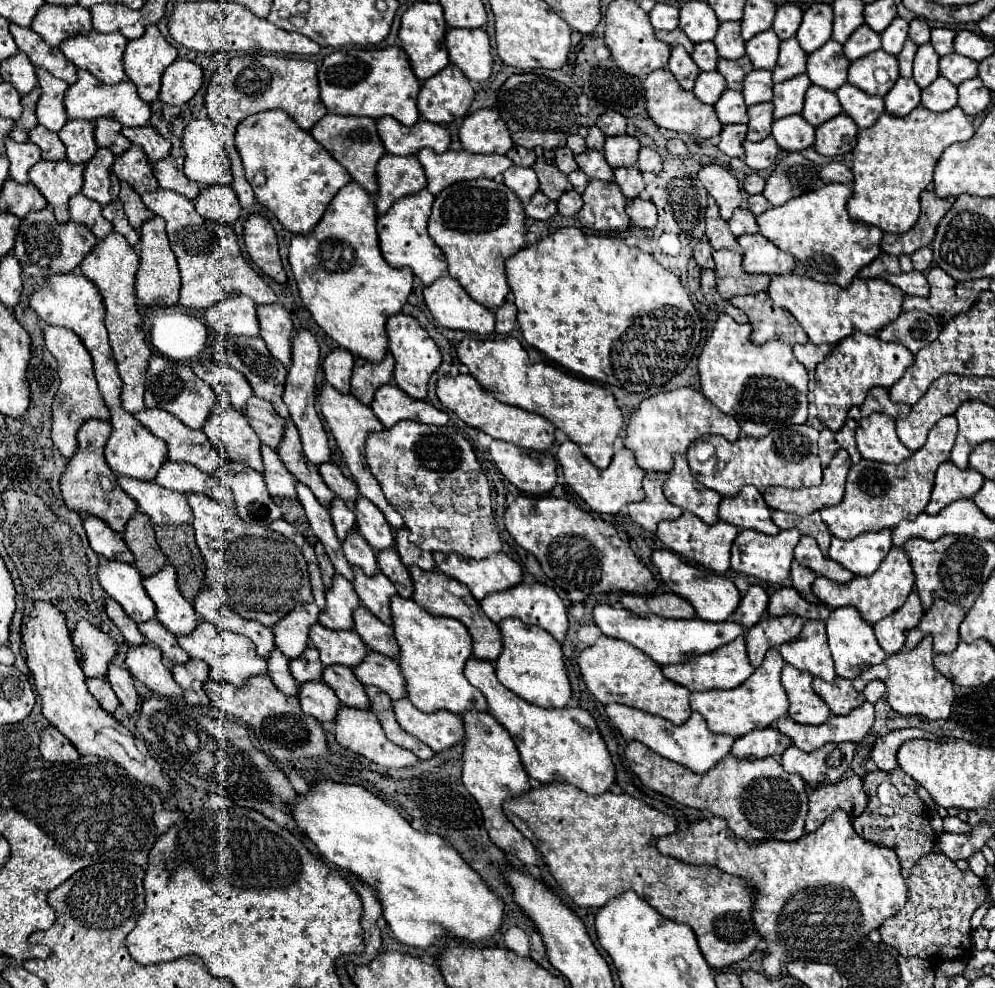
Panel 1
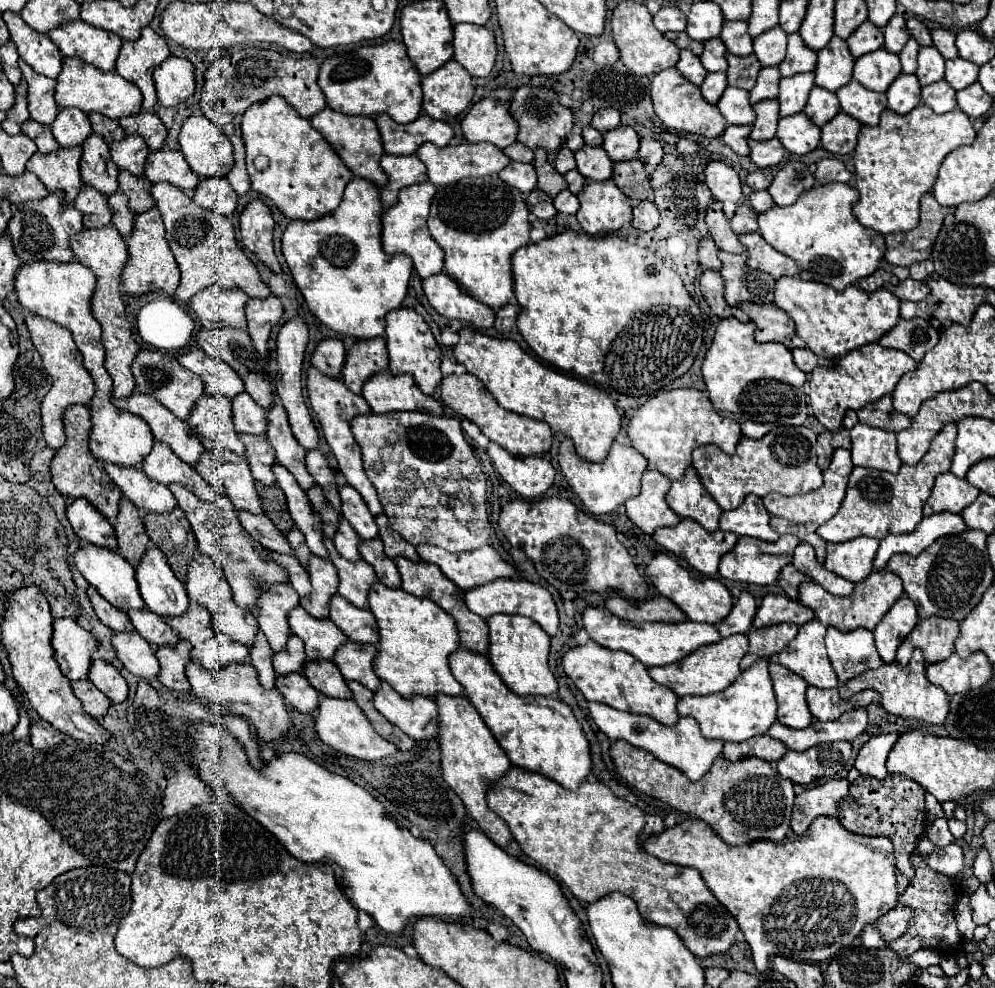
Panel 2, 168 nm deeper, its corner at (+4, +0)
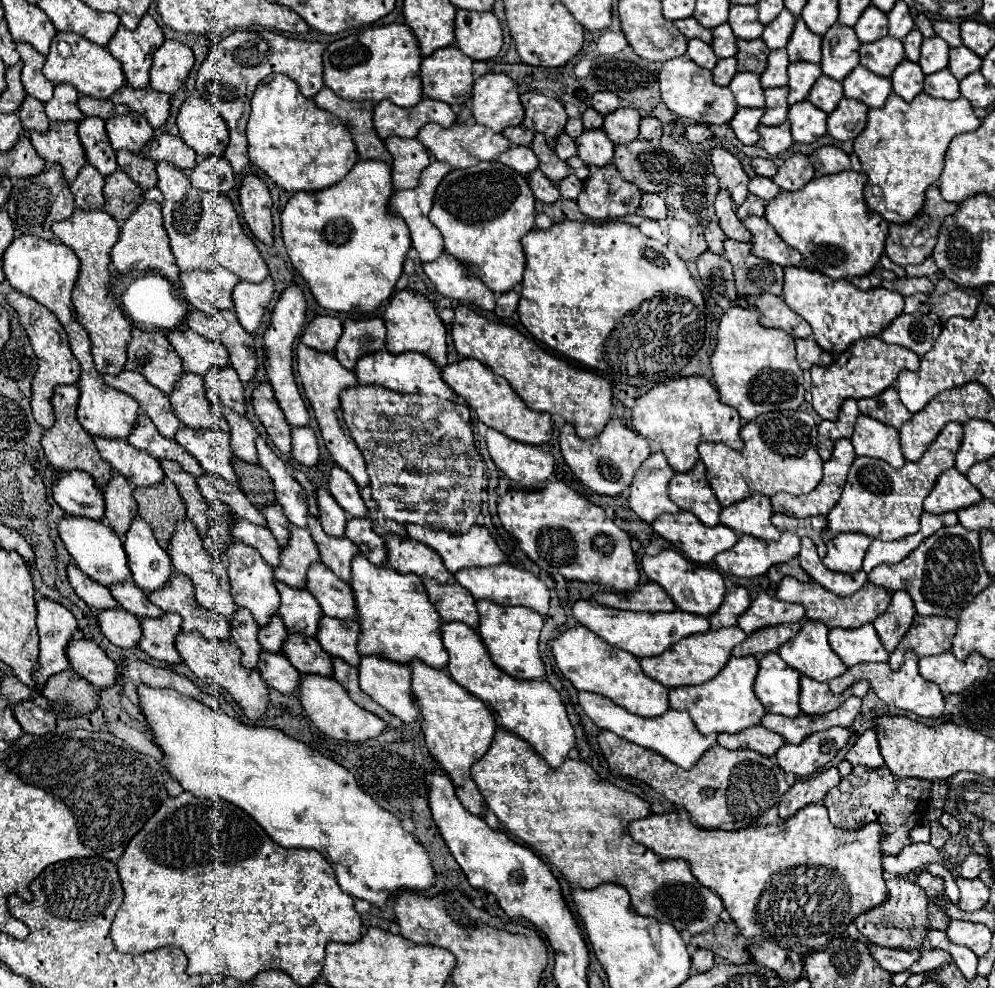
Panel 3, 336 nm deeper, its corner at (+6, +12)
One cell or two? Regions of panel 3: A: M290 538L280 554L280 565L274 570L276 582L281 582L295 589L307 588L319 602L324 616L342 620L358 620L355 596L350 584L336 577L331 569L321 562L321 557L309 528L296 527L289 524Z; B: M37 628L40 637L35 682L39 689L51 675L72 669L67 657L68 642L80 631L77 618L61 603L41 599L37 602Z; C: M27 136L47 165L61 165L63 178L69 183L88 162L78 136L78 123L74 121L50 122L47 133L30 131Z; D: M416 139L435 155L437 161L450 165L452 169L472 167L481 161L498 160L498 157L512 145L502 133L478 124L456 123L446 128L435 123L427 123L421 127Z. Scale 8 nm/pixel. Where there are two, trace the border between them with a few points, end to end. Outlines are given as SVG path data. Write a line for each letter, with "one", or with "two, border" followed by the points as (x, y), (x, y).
A: two, border (320, 562), (315, 562), (307, 570), (306, 587)
B: one
C: one
D: one

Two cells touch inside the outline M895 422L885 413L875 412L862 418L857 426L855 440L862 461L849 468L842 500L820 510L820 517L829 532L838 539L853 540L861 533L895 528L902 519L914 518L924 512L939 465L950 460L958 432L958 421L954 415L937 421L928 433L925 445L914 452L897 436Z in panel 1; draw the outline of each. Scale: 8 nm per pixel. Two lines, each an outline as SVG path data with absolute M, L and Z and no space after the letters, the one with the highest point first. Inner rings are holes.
M881 412L862 418L855 431L862 459L899 464L911 456L912 451L897 436L895 422L895 419Z
M947 415L935 423L929 431L923 447L911 452L911 456L899 464L882 463L862 459L849 468L844 496L837 505L823 507L820 517L829 532L838 539L853 540L865 532L878 532L895 528L905 518L914 518L924 512L929 503L937 469L941 463L950 460L950 451L958 432L958 421L954 415Z

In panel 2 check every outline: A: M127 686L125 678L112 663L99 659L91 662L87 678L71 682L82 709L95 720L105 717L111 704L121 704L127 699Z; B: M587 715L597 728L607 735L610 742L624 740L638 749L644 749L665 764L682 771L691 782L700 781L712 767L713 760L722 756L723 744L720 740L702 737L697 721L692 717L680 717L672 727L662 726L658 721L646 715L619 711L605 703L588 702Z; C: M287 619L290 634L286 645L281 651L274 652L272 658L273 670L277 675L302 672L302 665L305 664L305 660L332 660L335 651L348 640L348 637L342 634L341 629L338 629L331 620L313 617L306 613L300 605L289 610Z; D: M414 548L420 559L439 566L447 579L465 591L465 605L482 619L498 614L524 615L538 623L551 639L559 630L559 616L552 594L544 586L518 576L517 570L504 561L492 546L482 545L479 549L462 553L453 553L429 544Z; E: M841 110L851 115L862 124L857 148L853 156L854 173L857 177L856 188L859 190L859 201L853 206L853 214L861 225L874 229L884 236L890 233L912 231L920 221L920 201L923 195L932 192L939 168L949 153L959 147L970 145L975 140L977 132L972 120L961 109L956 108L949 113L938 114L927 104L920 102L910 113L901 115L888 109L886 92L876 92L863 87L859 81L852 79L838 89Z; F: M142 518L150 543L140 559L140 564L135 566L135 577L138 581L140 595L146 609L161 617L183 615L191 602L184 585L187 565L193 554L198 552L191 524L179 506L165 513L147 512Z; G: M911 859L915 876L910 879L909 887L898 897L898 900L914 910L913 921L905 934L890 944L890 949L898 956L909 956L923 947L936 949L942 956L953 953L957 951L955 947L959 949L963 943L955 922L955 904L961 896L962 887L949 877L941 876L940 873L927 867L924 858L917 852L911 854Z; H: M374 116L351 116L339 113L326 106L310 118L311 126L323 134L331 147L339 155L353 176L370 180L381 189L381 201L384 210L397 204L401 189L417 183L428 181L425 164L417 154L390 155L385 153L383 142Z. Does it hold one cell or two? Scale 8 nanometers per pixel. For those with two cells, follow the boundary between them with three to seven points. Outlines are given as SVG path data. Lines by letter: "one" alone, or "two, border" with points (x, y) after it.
A: two, border (88, 677), (88, 680), (111, 703)
B: one
C: two, border (290, 634), (292, 633), (302, 640), (304, 655), (307, 659)
D: two, border (518, 576), (510, 578), (500, 577), (491, 582), (473, 586), (465, 591)
E: two, border (887, 108), (880, 114), (876, 124), (864, 124), (862, 126)
F: two, border (150, 542), (163, 553), (172, 572), (184, 583)
G: one
H: two, border (384, 152), (380, 157), (379, 166), (386, 174), (387, 182), (381, 189)

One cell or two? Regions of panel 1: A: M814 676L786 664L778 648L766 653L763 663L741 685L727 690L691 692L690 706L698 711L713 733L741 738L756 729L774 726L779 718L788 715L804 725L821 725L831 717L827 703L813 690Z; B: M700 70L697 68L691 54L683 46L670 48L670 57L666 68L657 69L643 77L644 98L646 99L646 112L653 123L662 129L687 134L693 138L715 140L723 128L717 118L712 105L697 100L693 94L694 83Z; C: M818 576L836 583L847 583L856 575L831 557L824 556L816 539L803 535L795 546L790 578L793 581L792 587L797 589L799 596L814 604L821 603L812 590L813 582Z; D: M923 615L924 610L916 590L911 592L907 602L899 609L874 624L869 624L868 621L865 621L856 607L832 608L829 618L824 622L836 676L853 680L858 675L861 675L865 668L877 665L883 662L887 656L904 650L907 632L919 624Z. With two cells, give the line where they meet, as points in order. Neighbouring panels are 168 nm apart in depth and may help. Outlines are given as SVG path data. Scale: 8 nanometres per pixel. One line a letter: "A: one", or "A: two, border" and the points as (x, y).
A: two, border (786, 664), (780, 672), (780, 682), (788, 699), (788, 714)
B: two, border (666, 68), (682, 88), (691, 90)
C: two, border (794, 560), (810, 568), (817, 576)
D: two, border (872, 624), (874, 636), (887, 655)

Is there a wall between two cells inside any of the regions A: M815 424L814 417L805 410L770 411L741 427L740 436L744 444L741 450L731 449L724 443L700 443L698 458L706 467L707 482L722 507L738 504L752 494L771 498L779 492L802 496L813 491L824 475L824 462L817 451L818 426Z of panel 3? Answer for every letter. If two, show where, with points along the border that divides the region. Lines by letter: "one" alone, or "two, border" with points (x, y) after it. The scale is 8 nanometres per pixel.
A: one

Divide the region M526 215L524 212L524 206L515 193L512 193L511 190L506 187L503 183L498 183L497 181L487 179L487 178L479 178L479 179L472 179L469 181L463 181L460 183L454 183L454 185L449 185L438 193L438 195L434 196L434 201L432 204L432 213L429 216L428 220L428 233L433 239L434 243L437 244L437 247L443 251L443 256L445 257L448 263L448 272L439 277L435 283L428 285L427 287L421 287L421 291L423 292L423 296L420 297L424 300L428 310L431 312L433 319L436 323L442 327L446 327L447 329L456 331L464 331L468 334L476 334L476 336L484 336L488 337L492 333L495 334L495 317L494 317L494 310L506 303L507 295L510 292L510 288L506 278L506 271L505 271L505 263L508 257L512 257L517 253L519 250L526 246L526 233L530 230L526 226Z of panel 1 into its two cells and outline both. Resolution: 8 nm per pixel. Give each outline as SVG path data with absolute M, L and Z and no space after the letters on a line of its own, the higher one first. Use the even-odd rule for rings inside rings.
M479 178L454 183L434 196L432 213L428 220L428 233L437 247L443 251L448 263L447 273L463 286L473 300L496 310L506 303L510 292L505 271L506 259L526 246L525 235L530 230L526 226L526 219L523 204L504 182Z
M448 273L439 277L435 283L427 287L421 287L420 290L423 292L423 296L421 296L420 293L421 299L424 300L433 319L438 325L450 330L456 329L456 331L476 334L476 336L488 337L492 333L495 334L496 320L494 317L494 310L473 300L473 298L467 294L467 291L463 289L463 286Z

